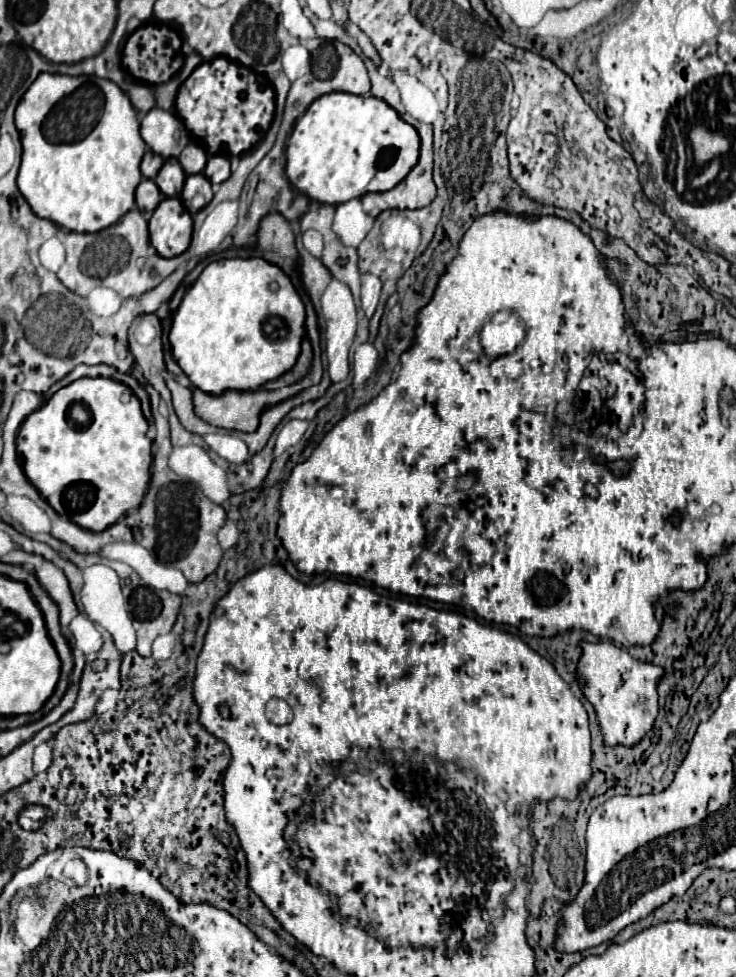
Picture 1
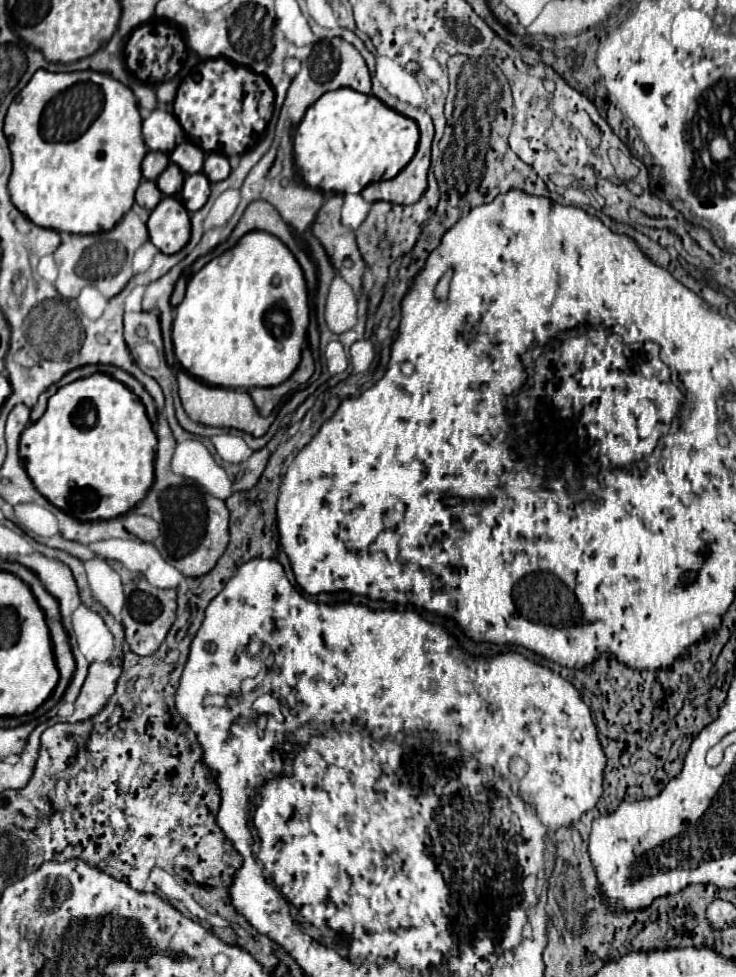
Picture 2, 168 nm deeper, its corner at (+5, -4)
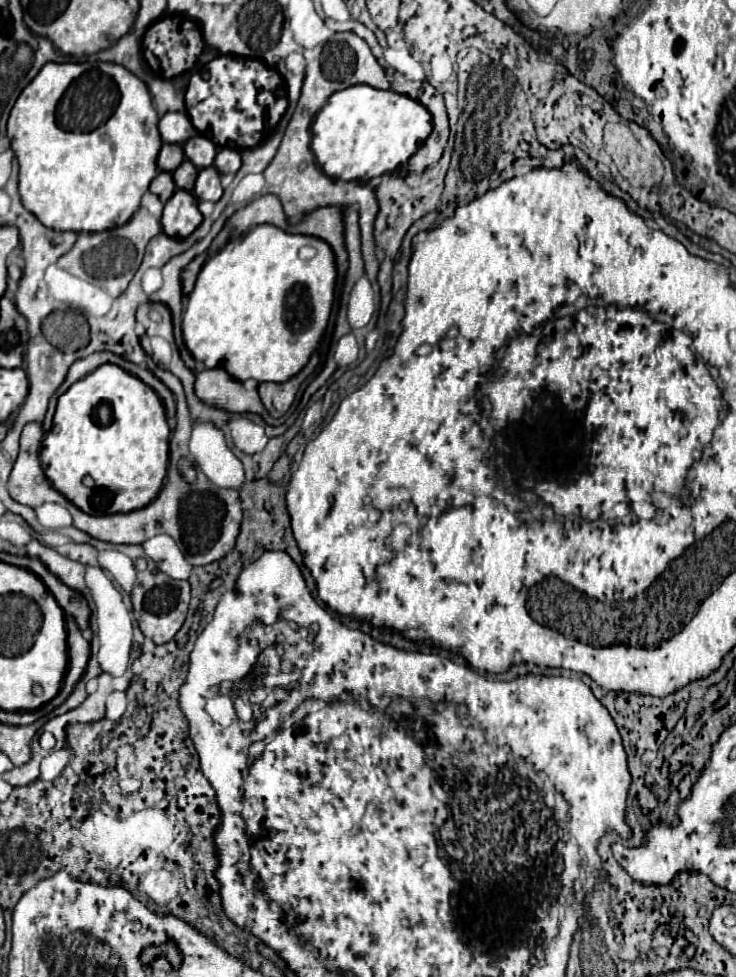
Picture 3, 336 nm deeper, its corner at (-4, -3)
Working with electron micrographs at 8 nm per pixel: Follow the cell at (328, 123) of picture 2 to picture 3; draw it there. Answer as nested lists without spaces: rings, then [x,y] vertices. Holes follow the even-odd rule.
[[[352,85],[336,91],[312,121],[312,151],[318,167],[334,179],[366,181],[404,165],[428,139],[432,117],[418,101],[380,91],[370,85]]]

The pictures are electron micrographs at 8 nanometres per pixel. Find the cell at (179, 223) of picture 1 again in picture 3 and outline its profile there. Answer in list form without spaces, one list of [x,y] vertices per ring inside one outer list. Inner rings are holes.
[[[178,189],[174,197],[164,205],[164,215],[160,219],[162,231],[172,239],[186,239],[202,223],[198,211],[198,201],[188,193]]]

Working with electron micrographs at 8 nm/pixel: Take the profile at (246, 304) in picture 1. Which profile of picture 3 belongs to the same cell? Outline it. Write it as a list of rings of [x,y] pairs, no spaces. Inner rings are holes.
[[[256,225],[250,231],[246,231],[244,235],[230,239],[226,243],[226,247],[220,253],[216,253],[212,259],[208,259],[208,263],[202,267],[198,281],[194,285],[194,291],[188,295],[190,299],[188,299],[188,307],[184,311],[184,319],[182,319],[184,343],[196,361],[204,363],[208,369],[222,365],[226,369],[226,373],[230,373],[230,377],[234,377],[236,381],[246,381],[246,379],[256,379],[258,383],[262,383],[262,381],[288,381],[308,363],[312,351],[316,349],[316,345],[318,345],[318,341],[328,325],[332,299],[334,299],[334,279],[336,279],[334,255],[332,255],[332,249],[324,241],[320,241],[316,237],[308,237],[308,235],[290,235],[274,225]]]

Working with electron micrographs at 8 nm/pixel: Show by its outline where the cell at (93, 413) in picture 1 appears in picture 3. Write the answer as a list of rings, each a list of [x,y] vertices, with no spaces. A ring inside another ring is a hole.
[[[106,363],[58,397],[54,425],[42,439],[42,469],[54,489],[88,515],[130,513],[146,507],[162,489],[168,433],[158,395],[138,377]]]

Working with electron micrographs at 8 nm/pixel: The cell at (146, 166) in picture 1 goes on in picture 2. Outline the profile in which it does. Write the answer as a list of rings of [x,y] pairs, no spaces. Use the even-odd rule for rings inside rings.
[[[147,152],[147,156],[143,158],[143,176],[147,180],[157,180],[159,174],[169,166],[169,156],[165,152]]]

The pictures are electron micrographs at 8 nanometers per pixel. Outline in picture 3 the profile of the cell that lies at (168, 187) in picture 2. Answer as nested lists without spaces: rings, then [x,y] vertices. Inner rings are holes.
[[[184,161],[174,173],[174,183],[178,189],[186,189],[186,191],[192,191],[194,189],[194,181],[198,177],[198,169],[190,163],[190,161]]]

